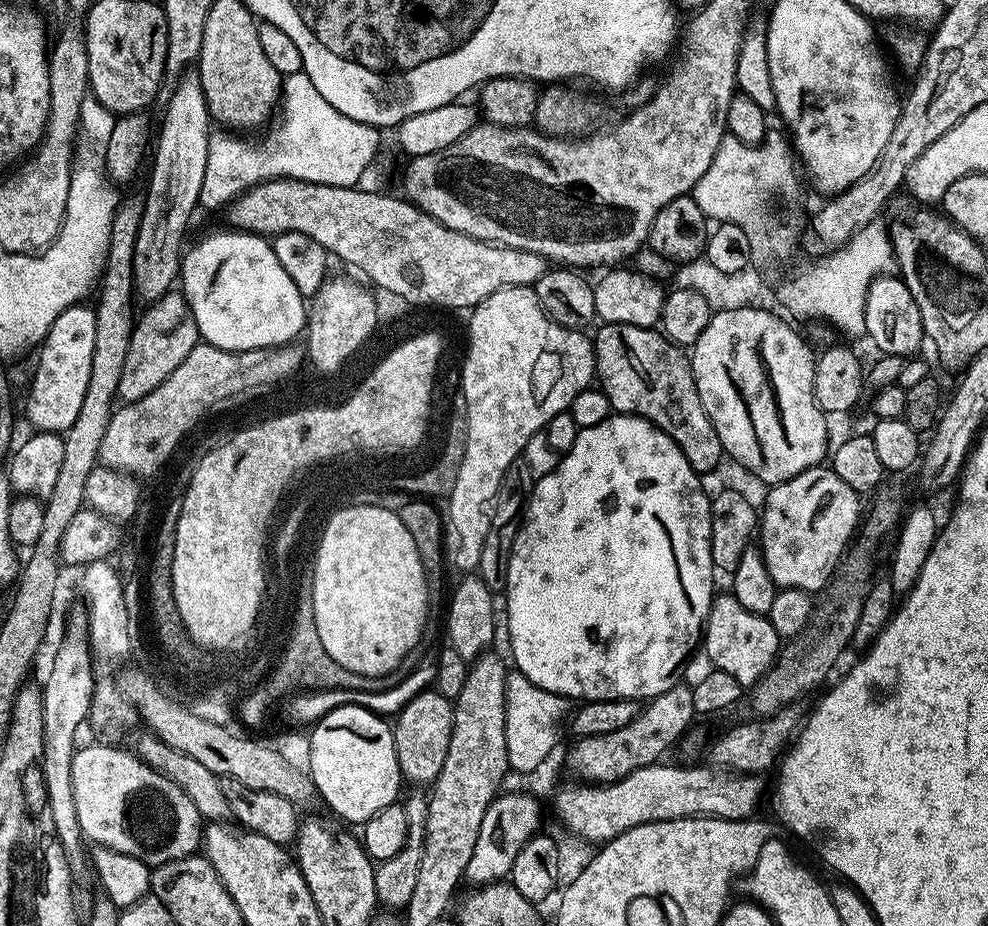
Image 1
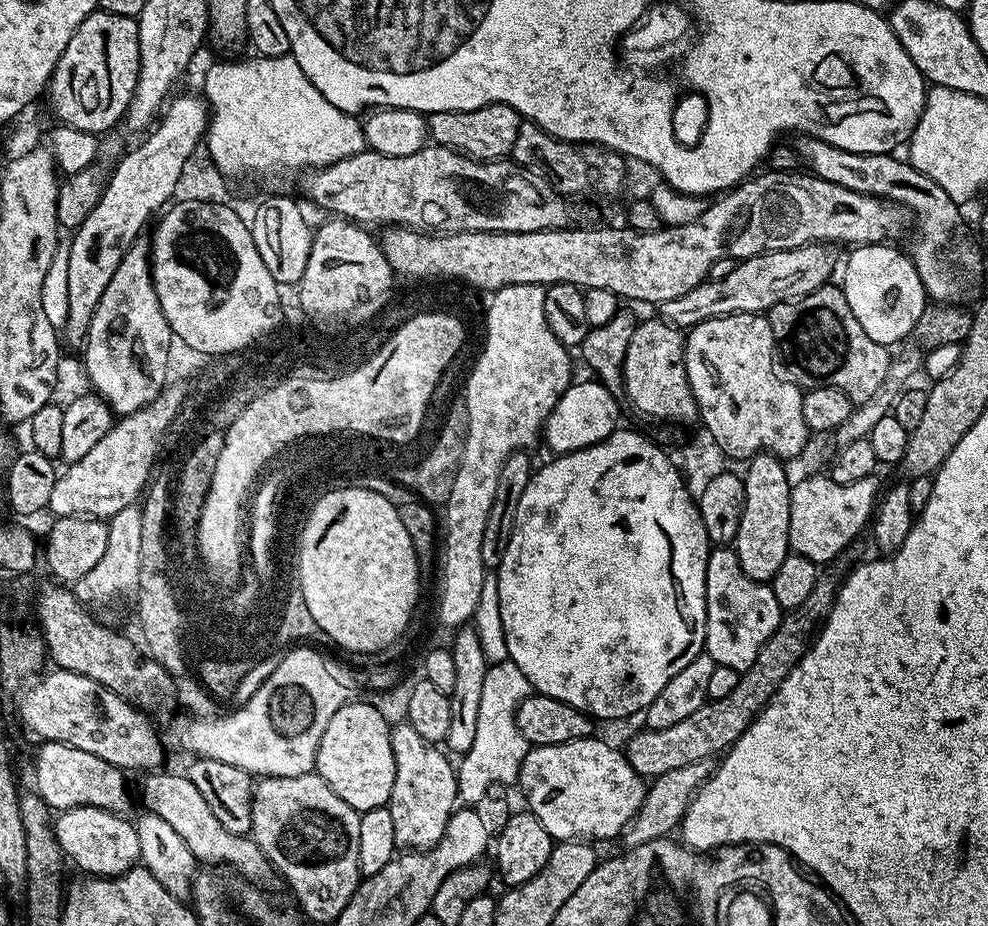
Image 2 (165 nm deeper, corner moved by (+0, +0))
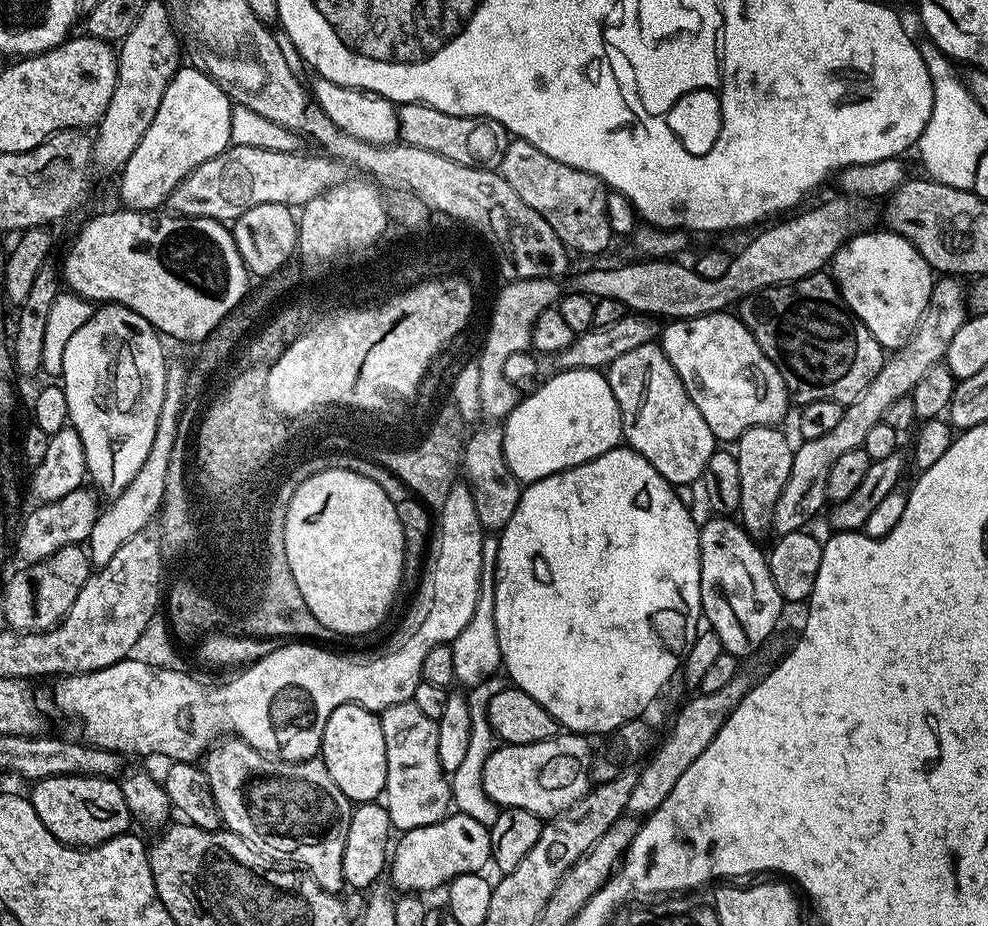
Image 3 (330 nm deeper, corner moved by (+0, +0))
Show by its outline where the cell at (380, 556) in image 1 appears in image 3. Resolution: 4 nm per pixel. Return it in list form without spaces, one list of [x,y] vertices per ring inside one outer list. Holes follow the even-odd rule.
[[[322,470],[293,487],[286,500],[284,540],[290,574],[294,574],[310,614],[335,635],[337,632],[340,636],[364,636],[374,631],[387,618],[396,591],[405,583],[402,522],[398,522],[396,500],[388,497],[381,484],[379,479],[371,480],[354,470]]]

